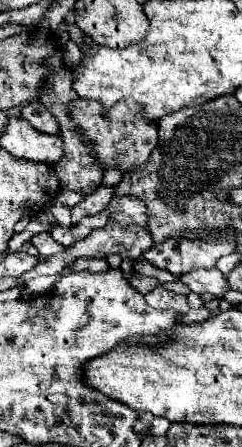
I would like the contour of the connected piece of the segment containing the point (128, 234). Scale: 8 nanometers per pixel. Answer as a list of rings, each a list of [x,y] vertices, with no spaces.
[[[112,220],[112,222],[108,222],[104,228],[92,230],[84,240],[72,244],[66,252],[50,256],[48,262],[40,262],[34,270],[22,274],[18,280],[28,282],[28,280],[32,280],[32,278],[36,278],[36,276],[42,276],[42,274],[60,274],[60,270],[62,270],[66,264],[72,264],[76,258],[104,258],[104,256],[108,256],[108,254],[120,254],[122,258],[124,258],[124,256],[128,256],[128,258],[140,258],[140,254],[142,254],[144,250],[148,250],[150,246],[152,246],[152,234],[150,234],[148,226],[140,226],[140,224],[134,224],[134,226],[132,226],[132,224],[126,224],[126,226],[124,226],[124,224]]]

